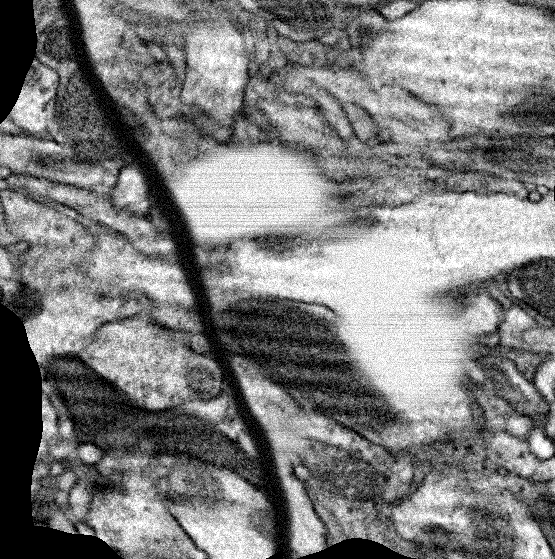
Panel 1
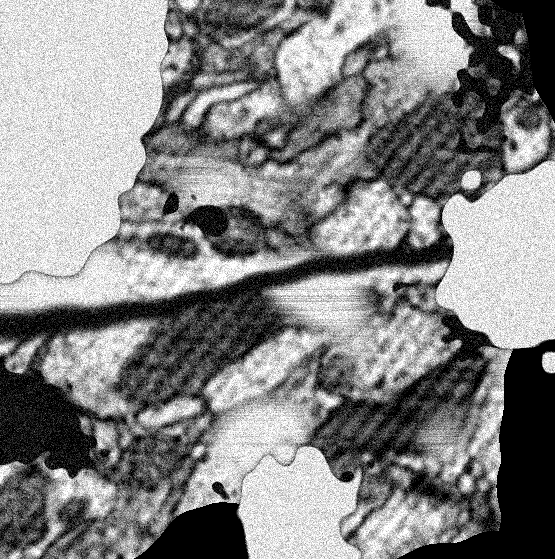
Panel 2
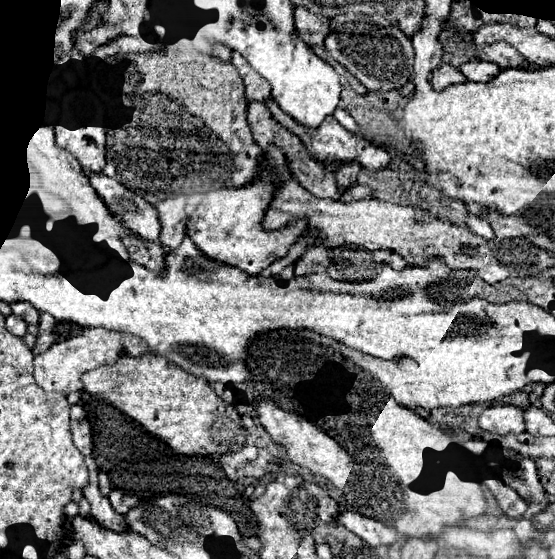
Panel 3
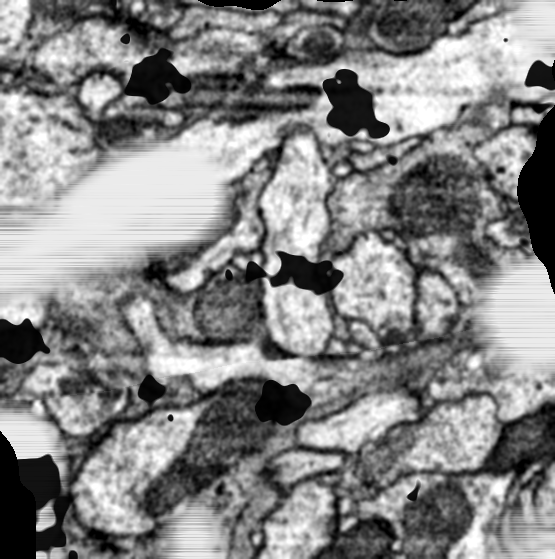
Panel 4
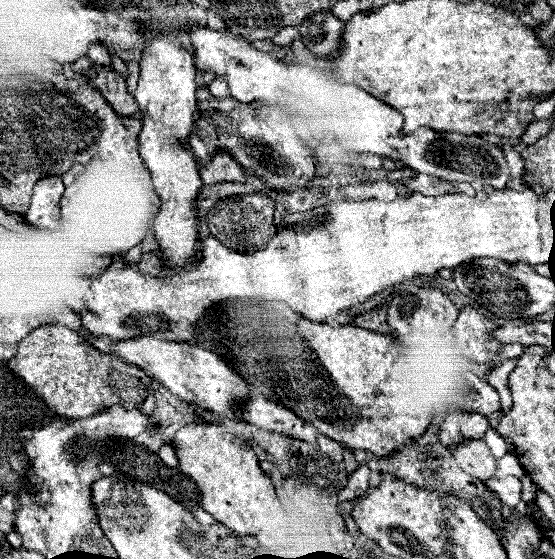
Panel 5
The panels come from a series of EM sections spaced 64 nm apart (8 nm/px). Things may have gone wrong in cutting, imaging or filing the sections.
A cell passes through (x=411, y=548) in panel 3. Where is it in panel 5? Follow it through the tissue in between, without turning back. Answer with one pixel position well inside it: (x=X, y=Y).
(x=357, y=484)

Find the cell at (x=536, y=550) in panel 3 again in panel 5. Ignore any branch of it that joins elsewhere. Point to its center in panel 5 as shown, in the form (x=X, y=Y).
(x=509, y=467)

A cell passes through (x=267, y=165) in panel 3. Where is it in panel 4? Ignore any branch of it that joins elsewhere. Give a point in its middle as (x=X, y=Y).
(x=375, y=282)

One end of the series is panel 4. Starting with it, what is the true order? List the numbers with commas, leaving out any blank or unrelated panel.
4, 5, 1, 2, 3

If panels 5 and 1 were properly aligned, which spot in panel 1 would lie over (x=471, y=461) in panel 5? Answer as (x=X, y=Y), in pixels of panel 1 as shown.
(x=518, y=463)

